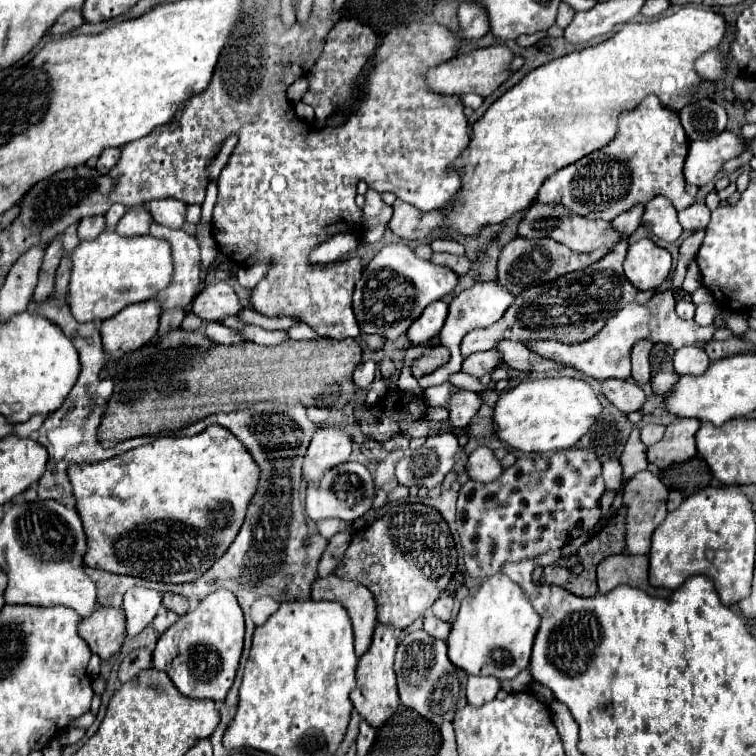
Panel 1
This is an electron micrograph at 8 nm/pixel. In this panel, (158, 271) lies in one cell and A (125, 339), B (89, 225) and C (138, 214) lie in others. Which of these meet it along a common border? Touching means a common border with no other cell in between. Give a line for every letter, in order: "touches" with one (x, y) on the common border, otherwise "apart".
A: touches (126, 306)
B: touches (93, 239)
C: touches (129, 235)

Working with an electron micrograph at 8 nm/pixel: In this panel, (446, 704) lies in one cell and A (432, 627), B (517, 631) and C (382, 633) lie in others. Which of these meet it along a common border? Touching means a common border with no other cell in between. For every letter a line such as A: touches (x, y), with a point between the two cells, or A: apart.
A: touches (433, 636)
B: touches (452, 662)
C: touches (396, 674)

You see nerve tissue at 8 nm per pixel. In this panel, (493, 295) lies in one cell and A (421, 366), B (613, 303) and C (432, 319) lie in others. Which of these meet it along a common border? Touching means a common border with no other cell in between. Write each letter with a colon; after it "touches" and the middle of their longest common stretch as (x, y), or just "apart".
A: touches (439, 366)
B: touches (483, 327)
C: touches (445, 320)

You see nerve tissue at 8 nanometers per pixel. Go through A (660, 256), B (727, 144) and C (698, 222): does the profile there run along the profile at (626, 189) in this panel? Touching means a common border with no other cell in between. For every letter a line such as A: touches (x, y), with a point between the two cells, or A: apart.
A: apart
B: touches (684, 162)
C: touches (687, 206)

